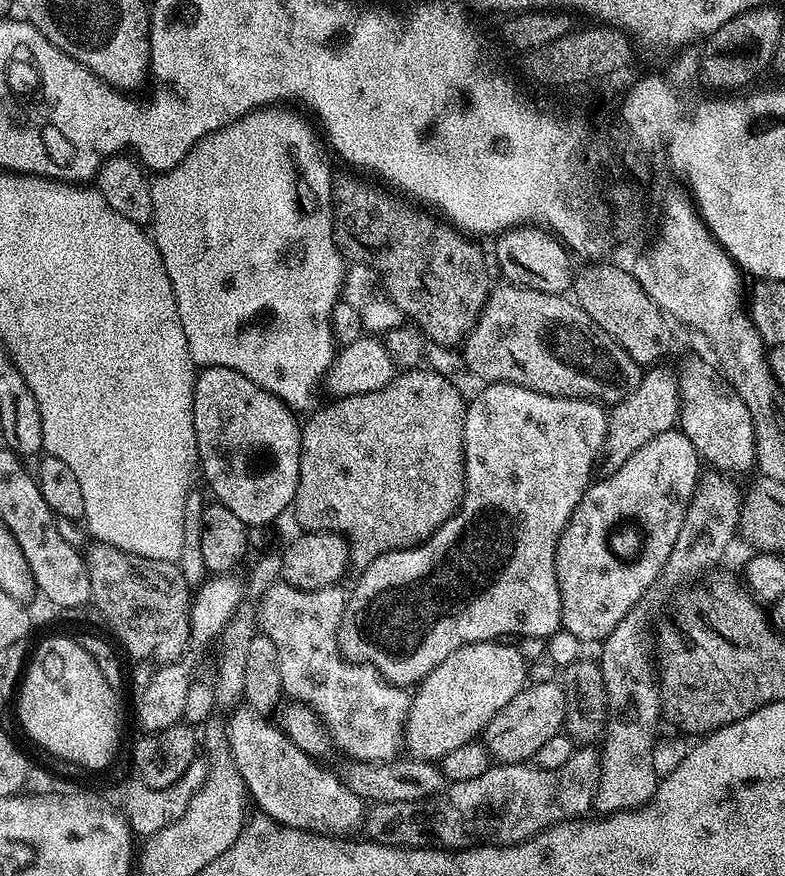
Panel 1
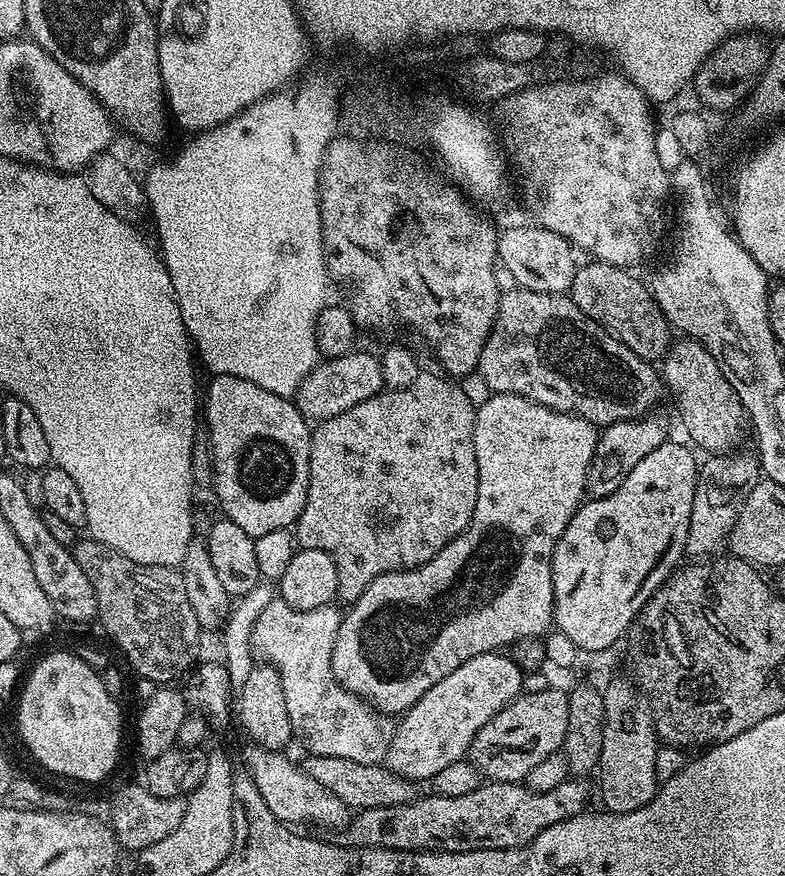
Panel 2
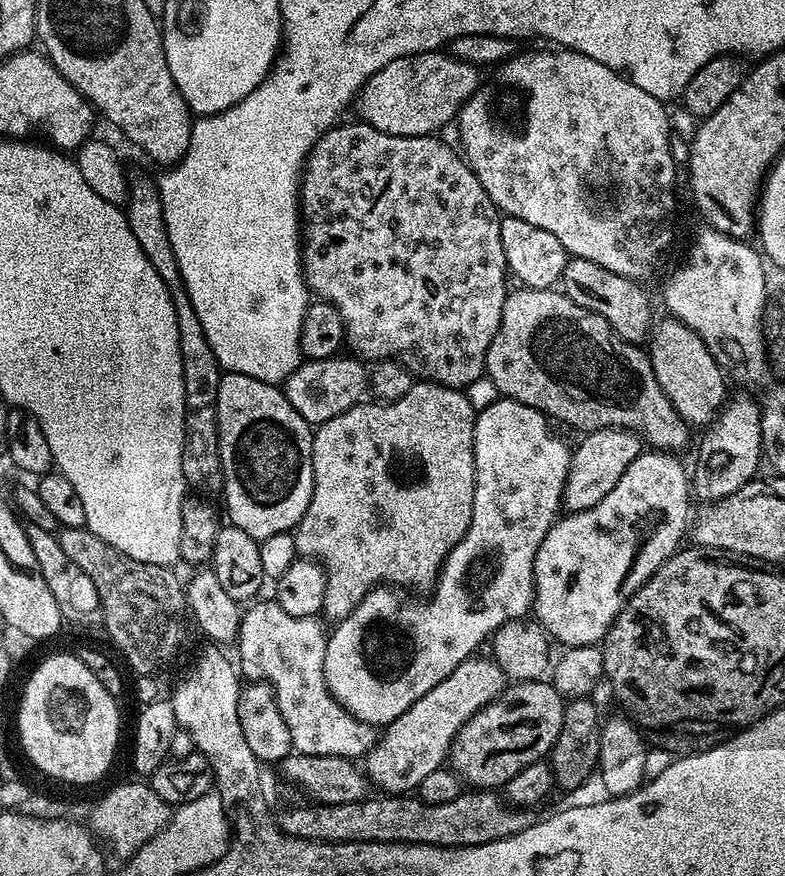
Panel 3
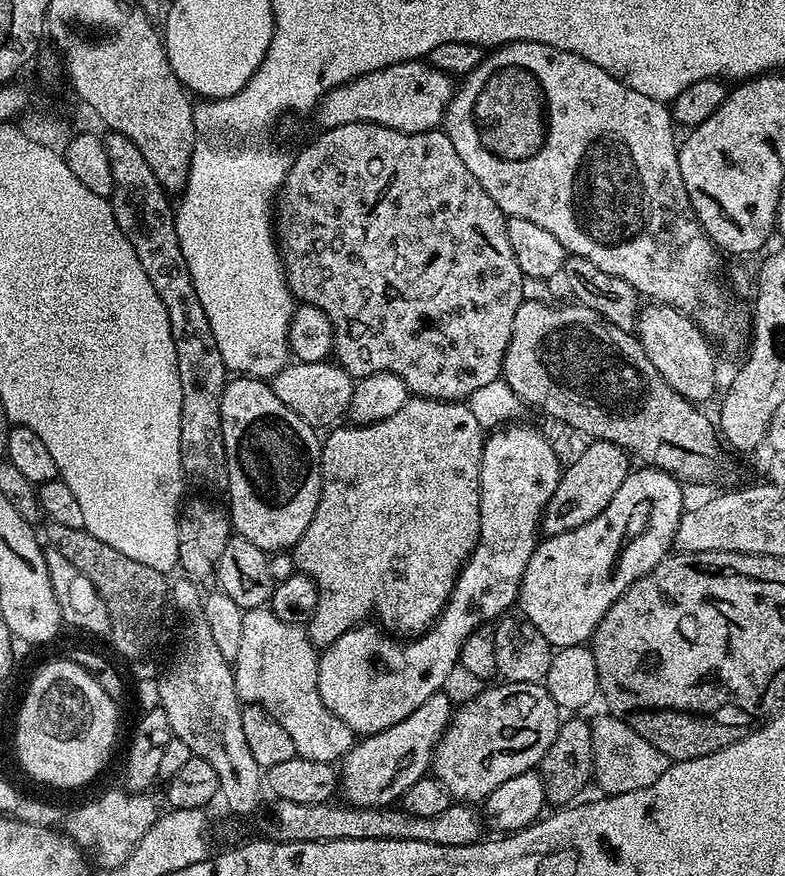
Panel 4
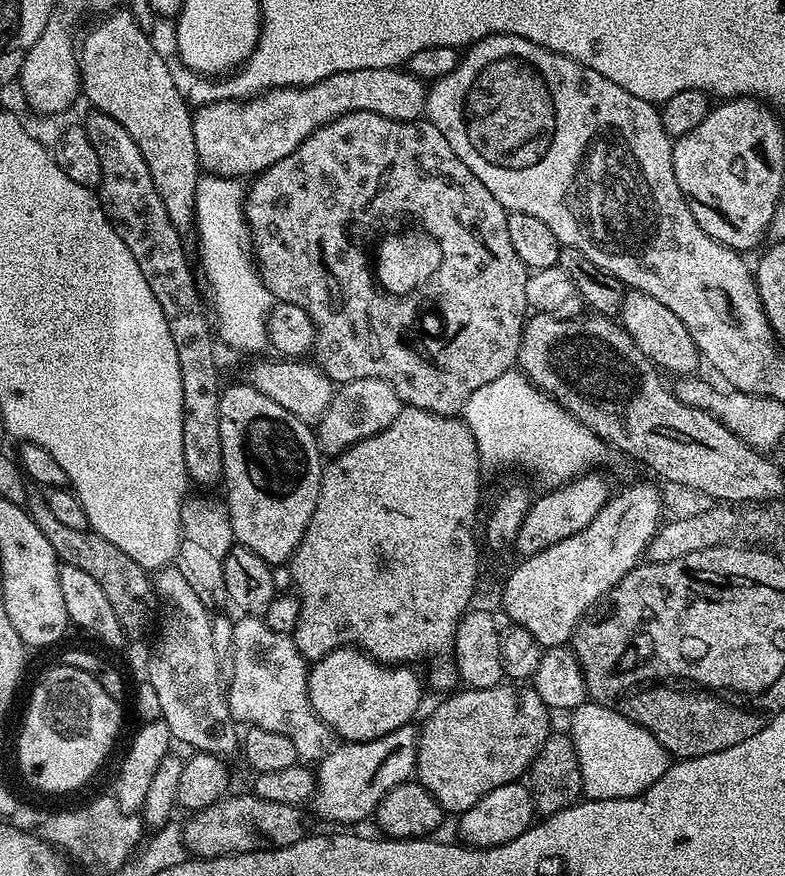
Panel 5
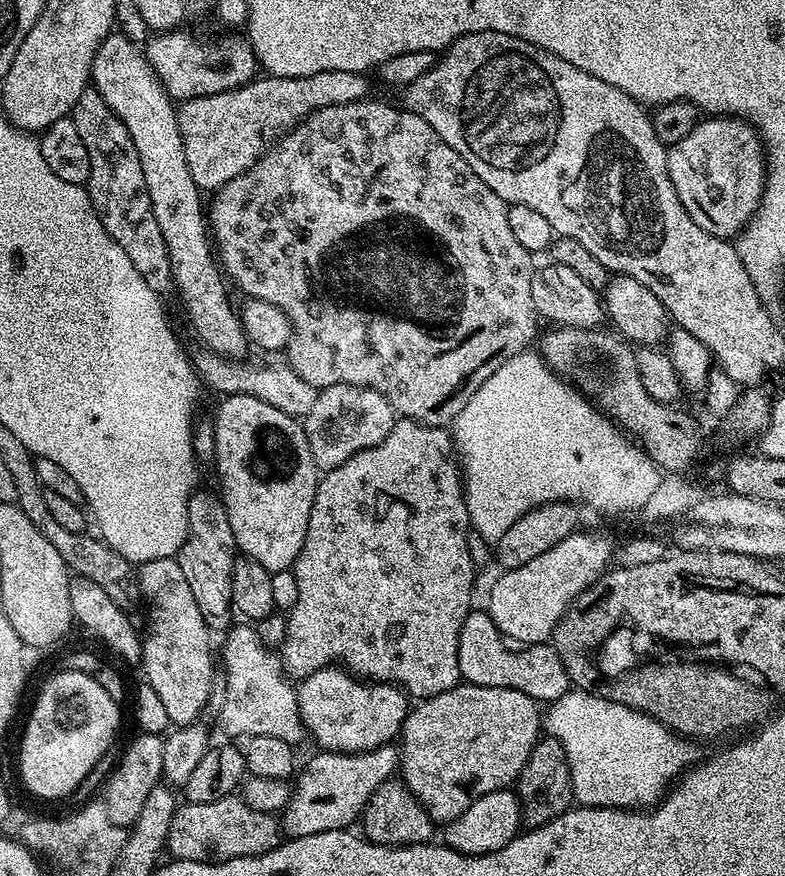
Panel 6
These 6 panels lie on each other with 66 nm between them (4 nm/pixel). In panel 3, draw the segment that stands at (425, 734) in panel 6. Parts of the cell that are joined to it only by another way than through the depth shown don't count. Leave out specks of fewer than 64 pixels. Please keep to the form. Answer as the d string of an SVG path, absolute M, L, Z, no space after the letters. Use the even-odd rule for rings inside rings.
M539 679L509 683L497 700L478 710L478 714L458 730L450 753L452 771L473 789L503 789L514 774L551 753L562 730L565 703L565 697L552 682Z

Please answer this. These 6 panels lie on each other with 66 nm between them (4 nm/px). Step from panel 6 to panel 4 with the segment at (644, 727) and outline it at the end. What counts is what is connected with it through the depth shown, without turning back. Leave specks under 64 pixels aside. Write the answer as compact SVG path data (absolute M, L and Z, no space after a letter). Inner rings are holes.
M604 716L592 724L592 749L596 759L594 780L597 785L600 783L599 791L604 794L633 792L658 782L658 778L666 774L669 759L640 737L627 719L612 716Z

